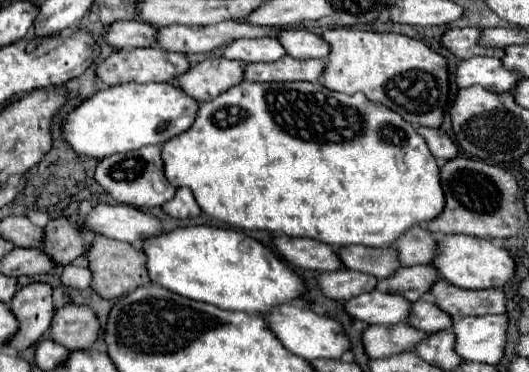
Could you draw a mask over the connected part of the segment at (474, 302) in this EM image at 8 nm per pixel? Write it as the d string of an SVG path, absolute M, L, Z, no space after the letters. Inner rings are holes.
M439 279L431 295L435 297L435 305L449 313L449 317L465 317L465 315L489 315L489 313L505 313L505 295L503 289L481 289L469 291L449 285Z

